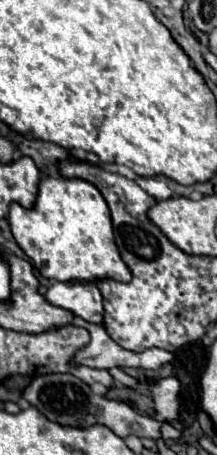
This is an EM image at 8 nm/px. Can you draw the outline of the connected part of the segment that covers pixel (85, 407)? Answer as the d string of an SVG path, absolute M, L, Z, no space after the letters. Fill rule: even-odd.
M51 373L51 375L41 375L35 377L33 383L23 391L23 397L37 407L49 421L55 421L59 425L69 425L75 429L89 429L93 425L105 425L109 427L115 435L119 437L129 437L133 435L131 425L137 421L141 423L141 437L147 439L159 439L161 437L161 425L157 419L151 419L147 415L137 413L131 405L123 403L123 401L111 401L103 395L95 395L87 383L83 383L81 379L73 377L73 375L59 375L59 373Z

